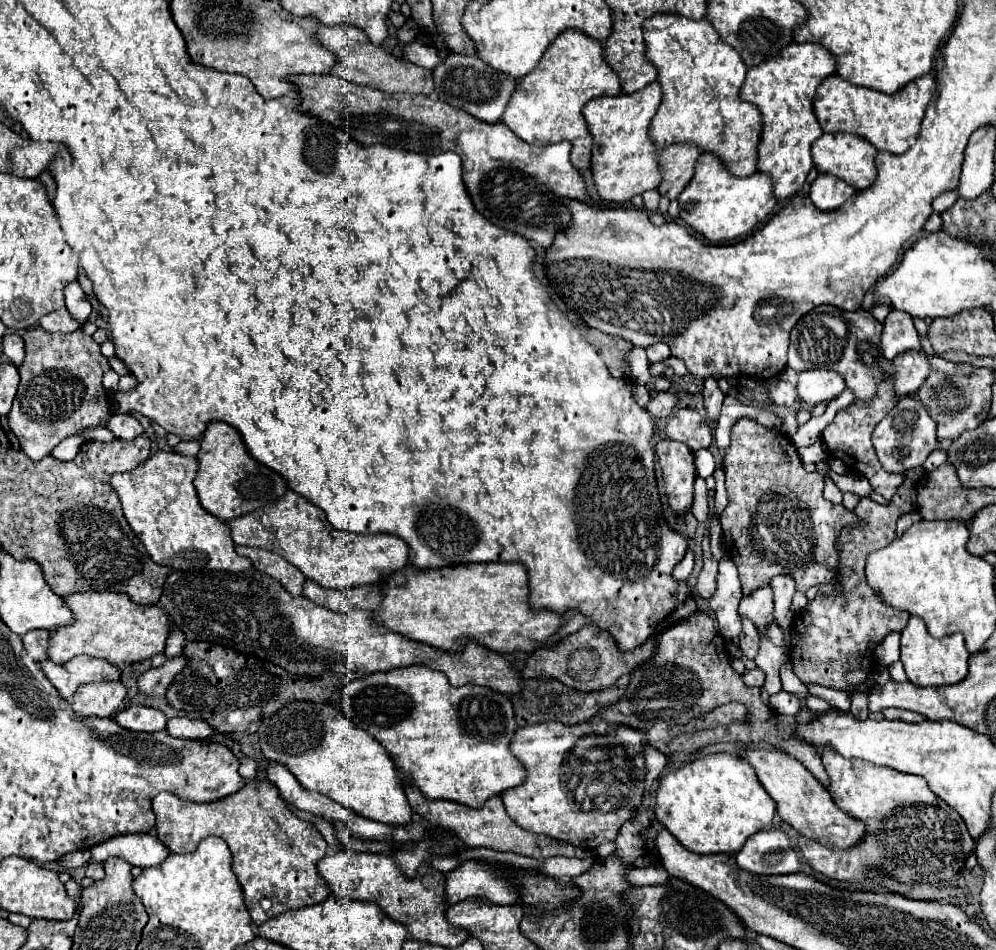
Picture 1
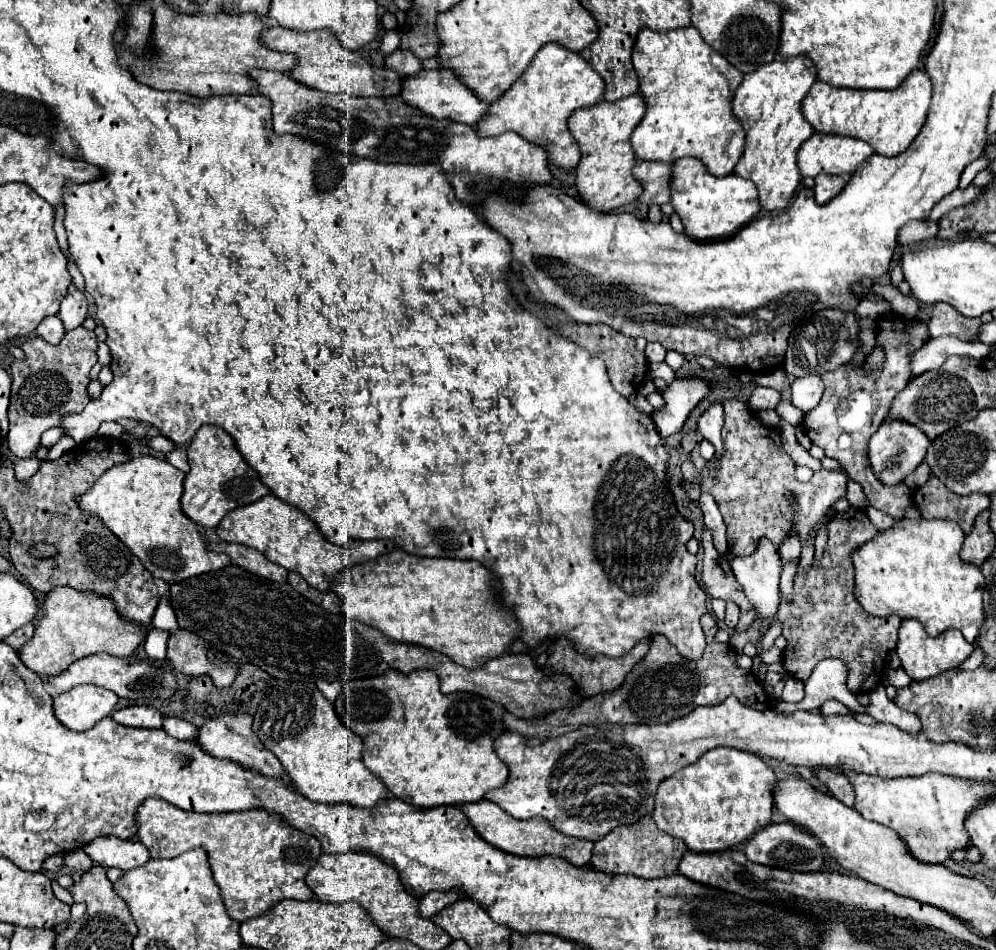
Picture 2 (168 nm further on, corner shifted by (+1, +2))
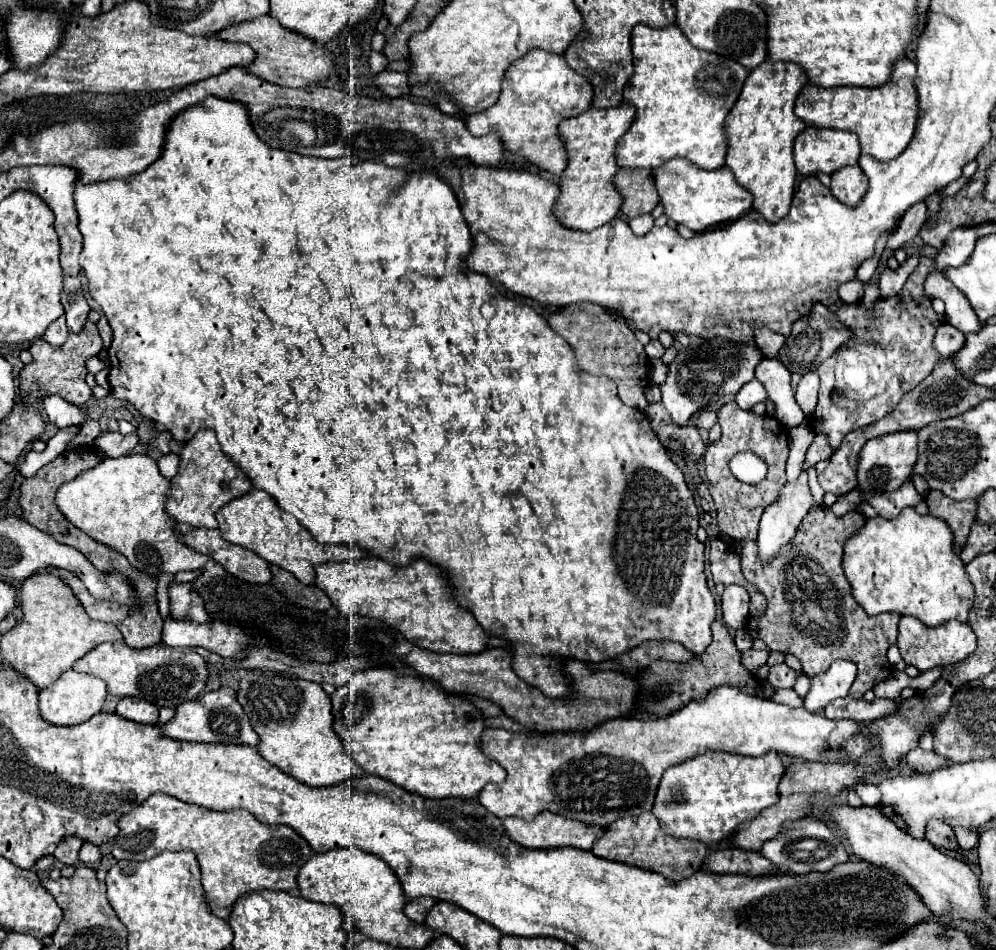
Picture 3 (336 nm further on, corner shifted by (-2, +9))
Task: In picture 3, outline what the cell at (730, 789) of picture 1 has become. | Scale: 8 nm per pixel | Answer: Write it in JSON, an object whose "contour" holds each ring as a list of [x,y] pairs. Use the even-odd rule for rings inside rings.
{"contour":[[[706,752],[664,772],[652,814],[660,820],[668,836],[714,844],[726,840],[738,824],[756,818],[764,808],[776,804],[776,790],[782,776],[784,766],[776,752],[766,752],[762,756]]]}

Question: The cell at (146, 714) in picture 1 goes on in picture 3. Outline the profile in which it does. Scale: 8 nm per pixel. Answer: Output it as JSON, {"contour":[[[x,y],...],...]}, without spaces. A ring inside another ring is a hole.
{"contour":[[[120,698],[116,706],[116,714],[138,724],[158,722],[158,708],[146,700],[136,700],[136,698]]]}

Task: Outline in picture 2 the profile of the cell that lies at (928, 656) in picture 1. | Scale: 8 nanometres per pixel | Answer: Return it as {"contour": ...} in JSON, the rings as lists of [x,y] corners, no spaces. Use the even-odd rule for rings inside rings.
{"contour":[[[905,619],[899,627],[899,641],[897,641],[895,651],[901,659],[901,667],[905,669],[905,673],[915,681],[923,681],[923,679],[935,677],[947,669],[959,667],[973,653],[973,649],[975,647],[971,643],[967,643],[965,637],[961,635],[961,631],[957,631],[957,629],[949,629],[945,633],[941,633],[939,637],[929,637],[919,621]]]}

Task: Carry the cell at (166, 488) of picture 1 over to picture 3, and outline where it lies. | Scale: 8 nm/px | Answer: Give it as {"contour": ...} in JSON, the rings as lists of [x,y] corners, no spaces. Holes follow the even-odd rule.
{"contour":[[[126,454],[120,458],[104,458],[90,470],[84,470],[72,482],[56,492],[60,514],[92,540],[120,552],[140,572],[156,576],[158,572],[176,574],[182,570],[202,570],[210,556],[188,548],[174,534],[176,522],[166,514],[164,502],[170,480],[166,480],[156,460],[146,454]]]}

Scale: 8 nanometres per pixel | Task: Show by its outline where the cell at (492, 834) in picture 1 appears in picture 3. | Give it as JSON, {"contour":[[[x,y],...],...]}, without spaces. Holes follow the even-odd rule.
{"contour":[[[540,812],[534,820],[526,822],[520,818],[506,818],[504,828],[510,838],[524,848],[560,848],[572,846],[580,850],[592,850],[604,830],[596,824],[582,824],[552,812]]]}

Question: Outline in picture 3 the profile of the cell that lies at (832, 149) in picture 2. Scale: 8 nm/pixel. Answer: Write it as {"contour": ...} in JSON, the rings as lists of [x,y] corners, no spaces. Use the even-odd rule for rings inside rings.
{"contour":[[[806,128],[794,140],[794,162],[796,162],[796,170],[802,176],[814,172],[832,174],[844,166],[858,164],[858,158],[860,158],[860,142],[852,132],[842,132],[832,128]]]}

